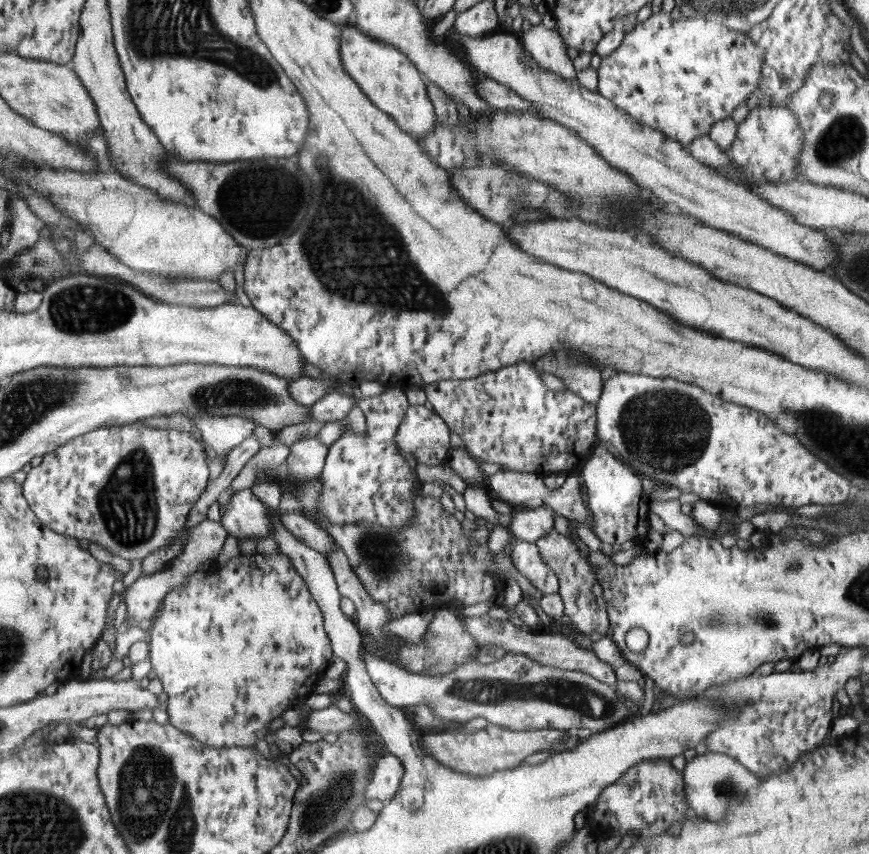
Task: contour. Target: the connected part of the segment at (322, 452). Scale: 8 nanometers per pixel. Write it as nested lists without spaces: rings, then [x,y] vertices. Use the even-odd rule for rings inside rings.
[[[318,437],[301,439],[290,446],[286,469],[289,481],[299,487],[321,476],[329,448]]]

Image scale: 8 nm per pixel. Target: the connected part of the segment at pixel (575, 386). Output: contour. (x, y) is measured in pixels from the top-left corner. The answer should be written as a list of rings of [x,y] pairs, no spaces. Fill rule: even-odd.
[[[550,355],[540,357],[534,363],[541,372],[561,378],[566,389],[572,391],[573,394],[580,395],[588,403],[597,405],[604,381],[603,374],[598,369],[571,361],[566,357],[551,357]]]

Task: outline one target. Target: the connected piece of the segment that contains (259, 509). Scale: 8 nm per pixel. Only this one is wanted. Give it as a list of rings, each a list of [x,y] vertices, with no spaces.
[[[251,489],[234,492],[225,504],[225,508],[226,511],[221,515],[221,526],[225,528],[228,534],[238,539],[236,547],[238,551],[241,551],[241,554],[255,554],[258,541],[272,536],[273,518],[271,512],[273,509],[268,504],[263,503]]]

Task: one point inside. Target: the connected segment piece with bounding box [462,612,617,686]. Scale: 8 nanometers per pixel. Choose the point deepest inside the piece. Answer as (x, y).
(557, 650)

